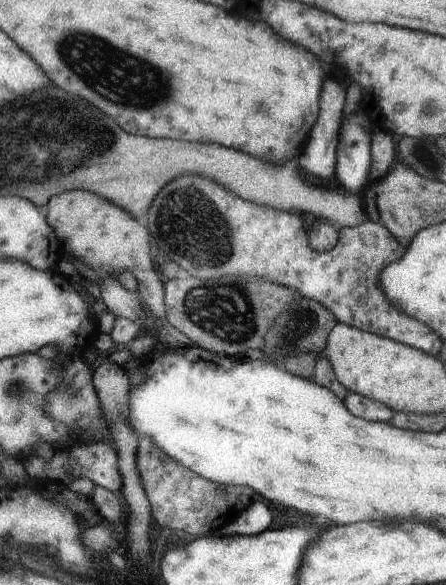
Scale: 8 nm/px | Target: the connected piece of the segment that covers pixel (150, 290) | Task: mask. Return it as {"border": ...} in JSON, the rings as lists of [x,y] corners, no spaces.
{"border":[[[81,189],[53,195],[45,207],[48,223],[56,232],[57,240],[64,245],[63,255],[83,263],[103,277],[117,276],[123,271],[131,272],[139,284],[137,293],[147,305],[147,313],[155,320],[165,318],[167,309],[163,304],[163,282],[159,282],[149,256],[147,228],[137,224],[124,208]]]}

